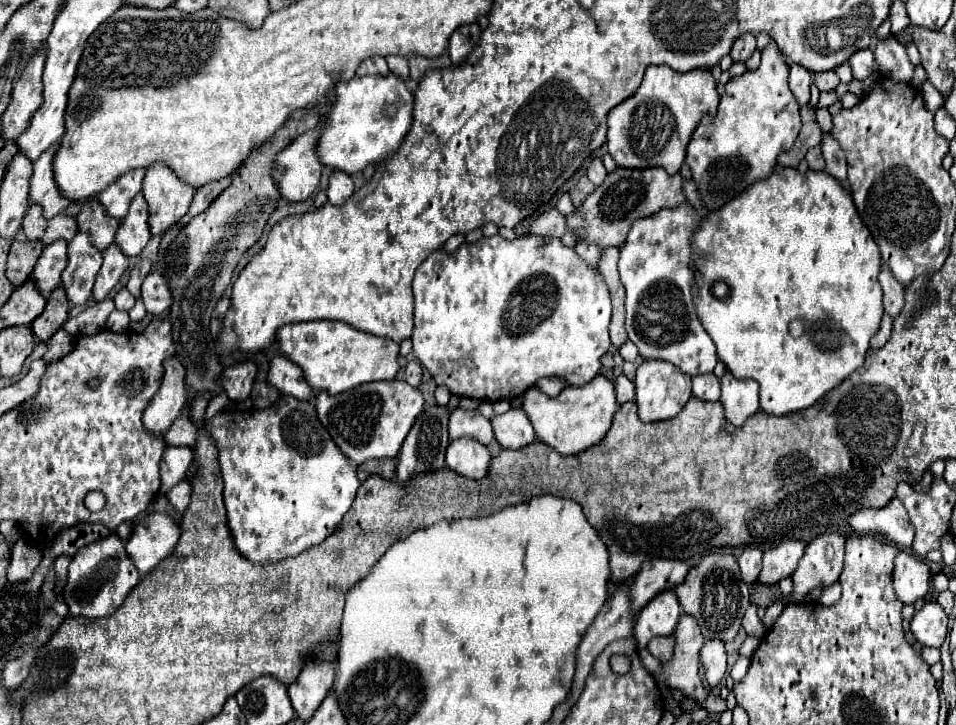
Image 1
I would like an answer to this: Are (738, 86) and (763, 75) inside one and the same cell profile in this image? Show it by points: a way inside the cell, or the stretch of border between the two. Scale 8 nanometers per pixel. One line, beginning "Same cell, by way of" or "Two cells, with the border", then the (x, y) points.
Same cell, by way of (752, 78)

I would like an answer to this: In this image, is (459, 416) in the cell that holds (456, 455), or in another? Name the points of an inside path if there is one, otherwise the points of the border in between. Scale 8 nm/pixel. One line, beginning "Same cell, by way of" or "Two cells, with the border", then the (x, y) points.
Two cells, with the border (450, 440), (455, 440), (459, 437), (472, 437), (473, 439), (476, 439), (479, 443), (483, 443), (484, 446), (488, 446)

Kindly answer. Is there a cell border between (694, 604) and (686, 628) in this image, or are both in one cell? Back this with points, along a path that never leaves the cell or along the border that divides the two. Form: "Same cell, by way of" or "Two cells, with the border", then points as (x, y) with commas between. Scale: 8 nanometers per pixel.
Two cells, with the border (683, 613), (692, 615), (692, 618), (696, 619), (696, 622), (699, 624), (701, 633), (703, 634), (703, 637), (706, 640)

